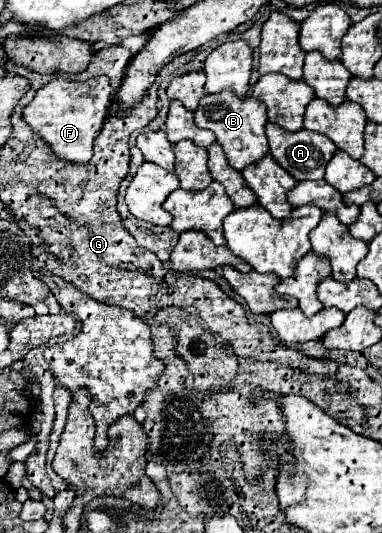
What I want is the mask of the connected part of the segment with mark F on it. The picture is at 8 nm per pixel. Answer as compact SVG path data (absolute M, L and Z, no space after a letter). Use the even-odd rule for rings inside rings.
M96 76L96 94L86 82L54 78L40 88L34 100L24 108L24 122L50 146L52 154L70 164L88 164L92 158L94 140L98 138L102 124L112 102L112 88L106 76Z

